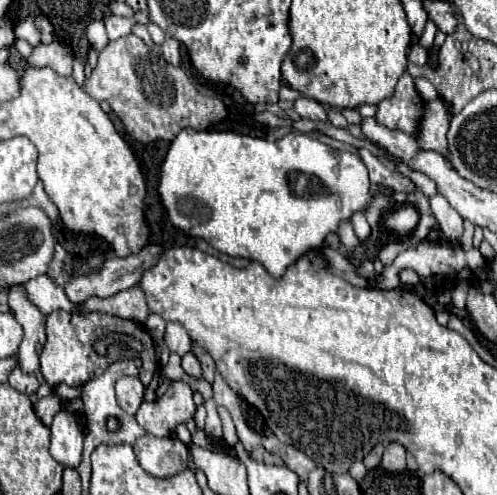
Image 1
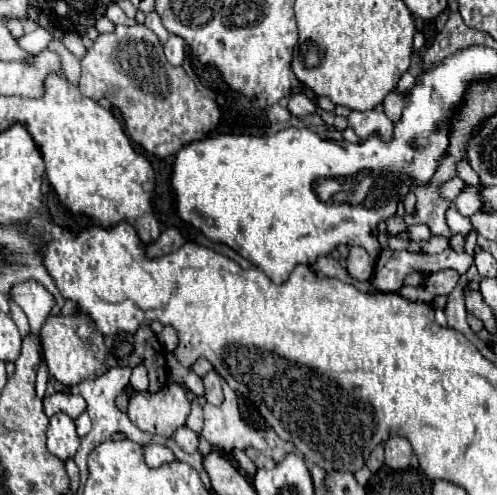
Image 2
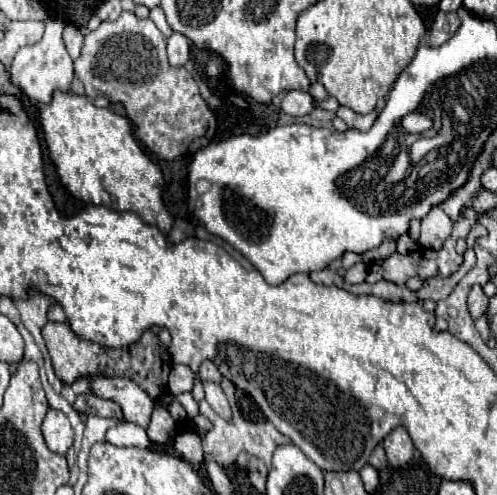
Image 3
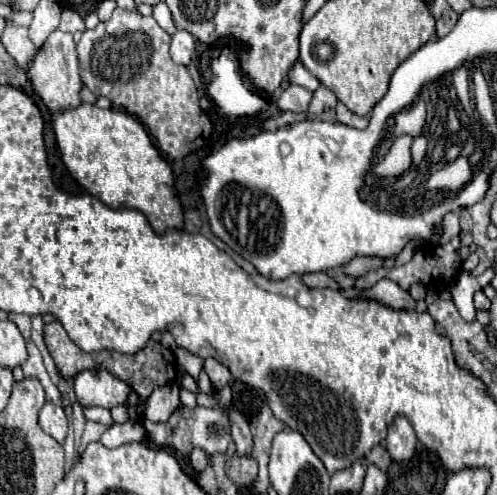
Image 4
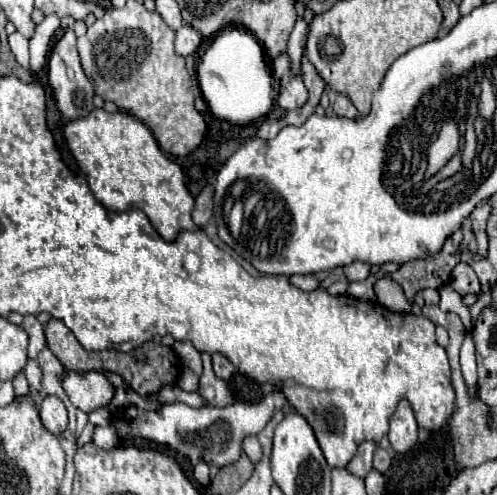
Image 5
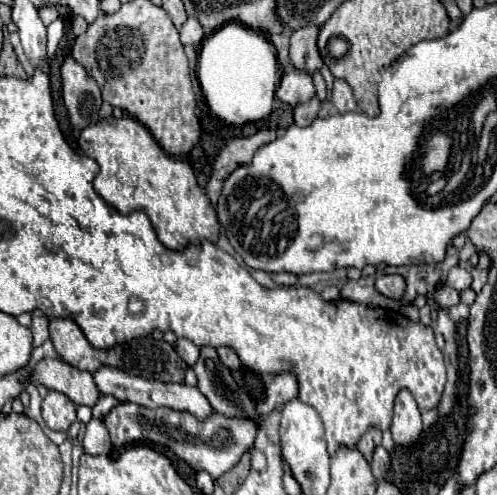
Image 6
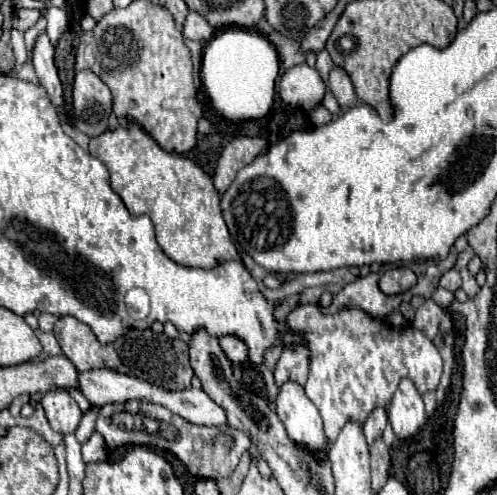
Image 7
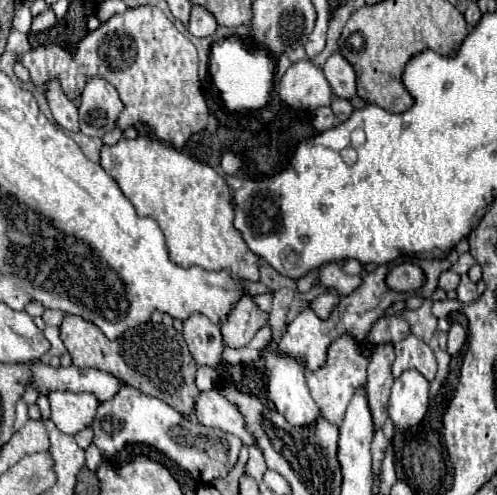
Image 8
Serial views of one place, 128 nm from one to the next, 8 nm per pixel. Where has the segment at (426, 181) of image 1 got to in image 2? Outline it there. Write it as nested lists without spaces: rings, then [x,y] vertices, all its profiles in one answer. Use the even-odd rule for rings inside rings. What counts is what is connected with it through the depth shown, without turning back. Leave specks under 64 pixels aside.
[[[452,178],[450,182],[446,182],[444,186],[442,186],[442,192],[444,192],[444,196],[448,196],[448,200],[454,200],[462,190],[466,190],[468,186],[466,186],[466,182],[462,180],[462,178]]]

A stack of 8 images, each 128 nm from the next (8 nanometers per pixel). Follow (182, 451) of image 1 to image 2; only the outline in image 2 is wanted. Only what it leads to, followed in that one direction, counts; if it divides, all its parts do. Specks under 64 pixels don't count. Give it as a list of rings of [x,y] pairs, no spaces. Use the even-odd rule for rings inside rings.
[[[146,444],[144,446],[144,458],[146,458],[146,464],[150,468],[158,468],[162,464],[168,464],[174,460],[174,454],[164,448],[162,444]]]

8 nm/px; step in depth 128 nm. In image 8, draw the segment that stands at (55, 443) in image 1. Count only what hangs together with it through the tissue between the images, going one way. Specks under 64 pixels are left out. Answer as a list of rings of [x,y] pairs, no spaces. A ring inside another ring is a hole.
[[[50,392],[48,394],[50,406],[52,406],[52,422],[62,430],[64,434],[76,434],[84,428],[88,428],[96,416],[98,400],[96,396],[88,392]]]

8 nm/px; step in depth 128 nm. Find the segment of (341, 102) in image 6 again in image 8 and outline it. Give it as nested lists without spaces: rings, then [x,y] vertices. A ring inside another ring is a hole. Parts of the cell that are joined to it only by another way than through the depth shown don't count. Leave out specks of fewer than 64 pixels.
[[[334,52],[326,64],[322,66],[326,80],[332,86],[332,92],[338,98],[346,98],[350,100],[352,96],[356,96],[356,72],[352,68],[352,64],[342,56],[342,52]]]

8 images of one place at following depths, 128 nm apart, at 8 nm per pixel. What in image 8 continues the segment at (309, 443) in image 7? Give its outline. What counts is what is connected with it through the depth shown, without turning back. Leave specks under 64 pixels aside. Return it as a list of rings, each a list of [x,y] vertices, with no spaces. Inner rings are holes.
[[[264,348],[260,352],[260,356],[264,358],[264,368],[266,368],[266,376],[268,376],[268,398],[274,402],[276,410],[280,414],[284,414],[284,418],[292,426],[314,424],[318,420],[318,406],[310,396],[310,390],[308,390],[306,378],[304,378],[304,368],[300,366],[300,362],[290,358],[290,356],[286,356],[280,350],[272,352],[268,348]]]

